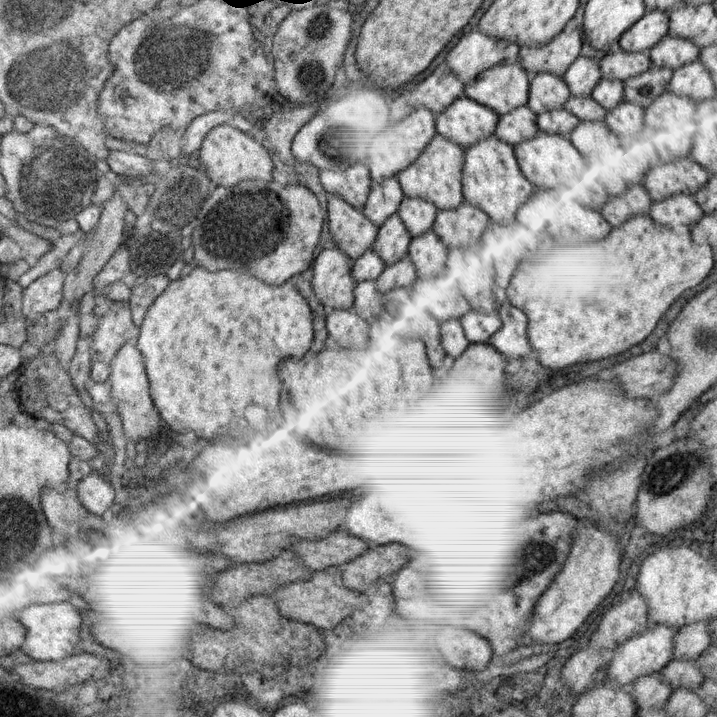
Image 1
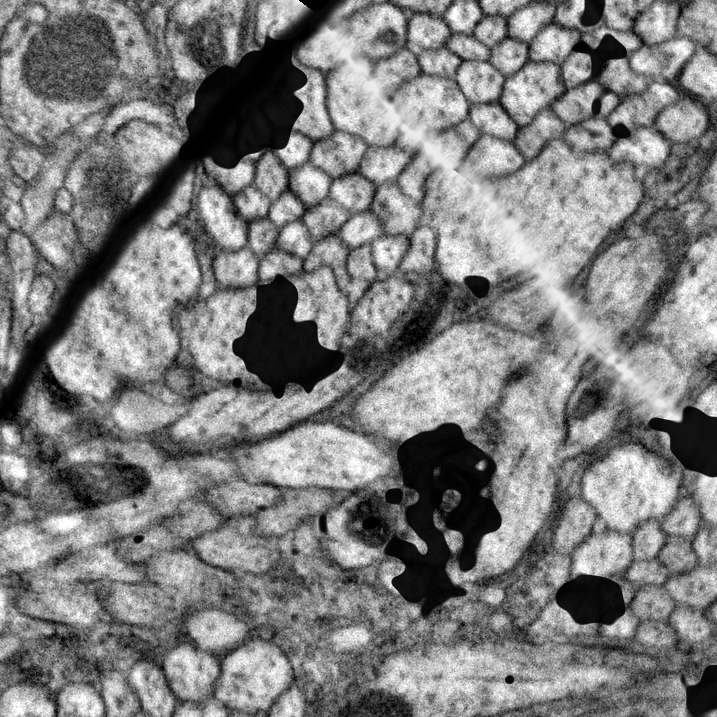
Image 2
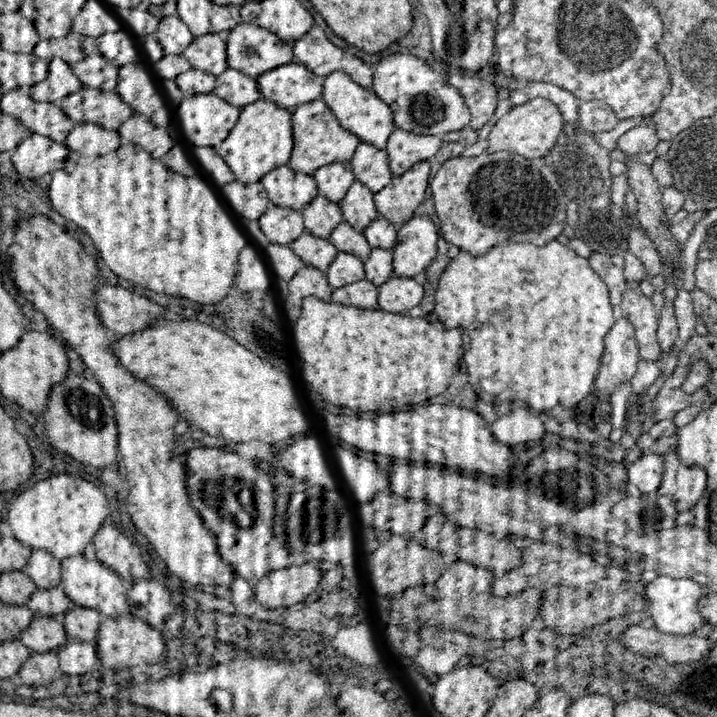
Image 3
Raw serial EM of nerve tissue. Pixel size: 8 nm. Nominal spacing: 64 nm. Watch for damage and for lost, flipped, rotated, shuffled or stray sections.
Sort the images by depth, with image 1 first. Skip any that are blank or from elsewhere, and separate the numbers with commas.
1, 3, 2

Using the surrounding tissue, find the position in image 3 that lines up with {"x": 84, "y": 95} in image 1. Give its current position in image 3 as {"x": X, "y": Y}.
{"x": 685, "y": 75}

